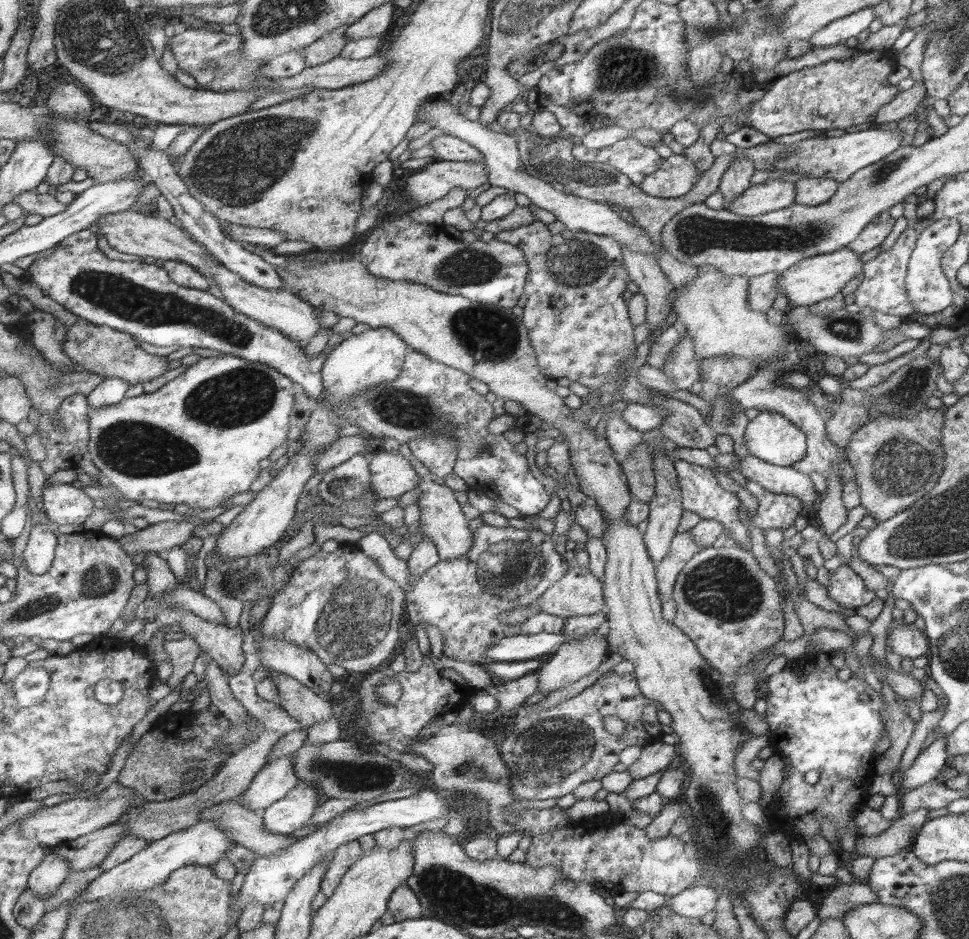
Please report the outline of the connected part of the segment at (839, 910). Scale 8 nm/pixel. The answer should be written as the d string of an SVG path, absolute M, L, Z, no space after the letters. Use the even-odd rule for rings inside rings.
M865 881L838 884L828 896L823 898L820 908L817 909L816 918L820 920L840 919L849 906L872 904L876 903L877 900L877 894Z

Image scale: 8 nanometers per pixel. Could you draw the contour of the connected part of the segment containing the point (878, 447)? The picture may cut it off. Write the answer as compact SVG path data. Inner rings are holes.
M926 406L910 418L881 414L854 431L845 455L855 470L861 505L875 520L895 517L935 487L943 474L944 449L940 437L944 417L943 409Z

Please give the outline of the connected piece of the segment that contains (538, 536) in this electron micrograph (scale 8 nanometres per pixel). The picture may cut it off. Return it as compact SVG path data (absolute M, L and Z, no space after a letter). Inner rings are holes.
M484 523L473 530L472 548L466 556L458 560L442 560L430 568L414 583L408 581L410 571L408 562L398 559L395 550L390 548L386 538L380 532L368 532L360 538L356 547L363 554L370 555L382 567L388 576L395 580L403 590L407 591L408 619L416 626L420 623L432 625L442 635L442 652L460 662L483 663L488 662L487 650L498 641L517 635L536 635L541 633L558 634L566 625L566 618L560 618L547 613L534 613L528 621L518 625L504 625L504 614L515 608L528 608L534 606L538 600L547 593L556 582L559 582L568 573L568 566L564 558L554 550L554 542L548 534L541 530L514 528L512 526L496 527Z

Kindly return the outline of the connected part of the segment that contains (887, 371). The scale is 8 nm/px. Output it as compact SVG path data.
M926 336L913 351L908 352L907 354L904 354L890 362L886 362L885 364L869 367L868 372L866 372L864 376L856 378L856 380L848 381L848 385L851 388L858 390L862 389L863 391L868 390L874 385L879 385L882 381L885 381L892 373L894 373L895 370L900 369L902 366L906 366L906 364L909 364L916 358L926 355L931 347L930 345L929 336Z

